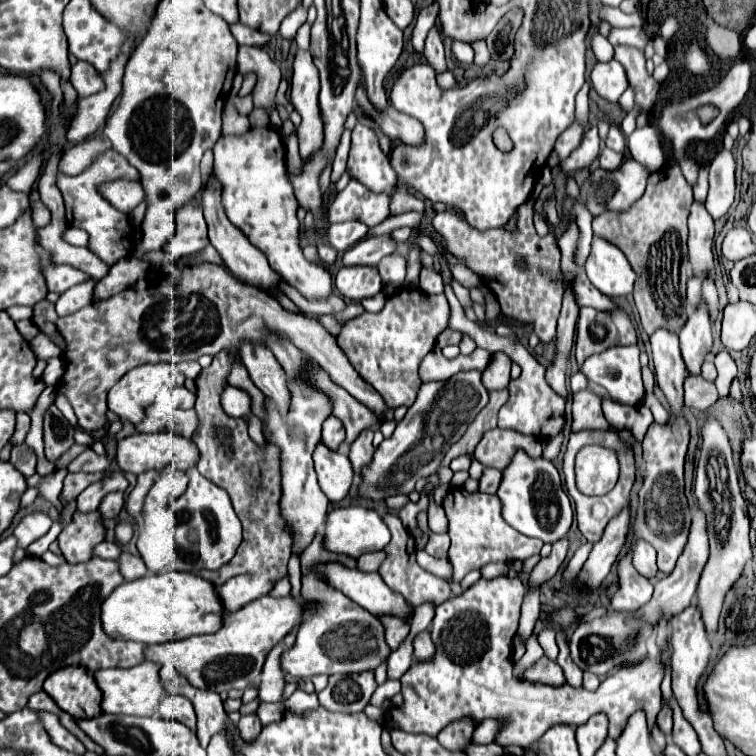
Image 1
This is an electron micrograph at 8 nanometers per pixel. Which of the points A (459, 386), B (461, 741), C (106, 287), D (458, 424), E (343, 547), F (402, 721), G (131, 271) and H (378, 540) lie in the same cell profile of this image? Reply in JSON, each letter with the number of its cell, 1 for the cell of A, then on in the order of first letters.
{"A":1,"B":2,"C":3,"D":1,"E":4,"F":5,"G":3,"H":4}

